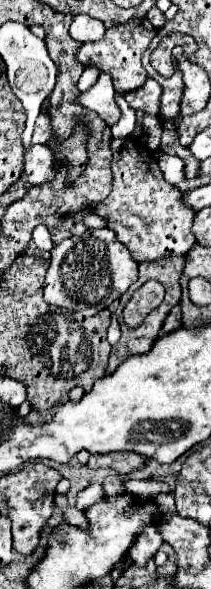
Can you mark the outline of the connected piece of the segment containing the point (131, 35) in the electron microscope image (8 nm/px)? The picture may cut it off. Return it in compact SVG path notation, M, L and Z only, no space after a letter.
M133 19L133 21L127 21L123 25L107 29L107 33L101 41L83 43L77 51L77 61L83 67L97 67L97 69L109 73L113 79L115 91L119 95L125 95L125 93L131 93L131 91L145 85L147 71L141 65L141 55L145 53L145 49L149 47L149 43L155 35L157 35L157 29L147 19Z

